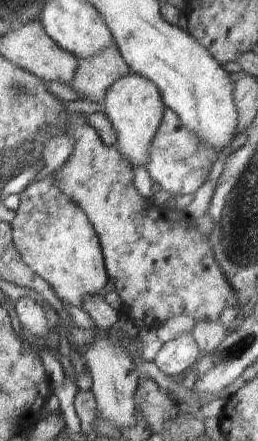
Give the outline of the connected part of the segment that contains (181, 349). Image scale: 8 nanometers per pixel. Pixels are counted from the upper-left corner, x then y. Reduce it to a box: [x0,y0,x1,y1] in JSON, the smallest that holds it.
[153,333,200,377]

